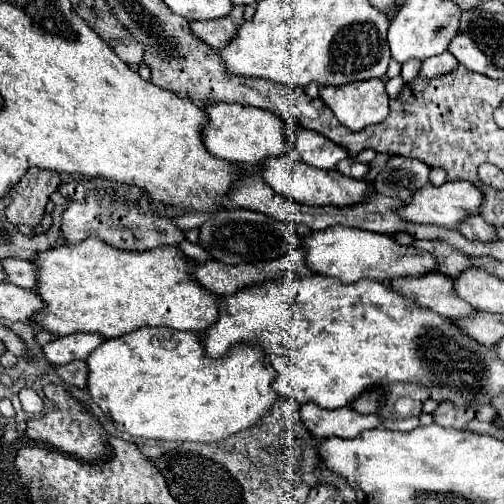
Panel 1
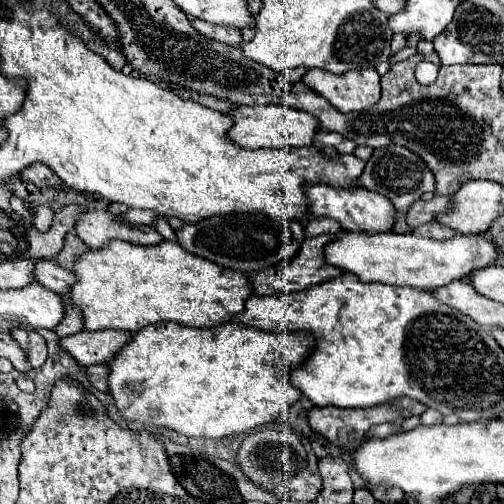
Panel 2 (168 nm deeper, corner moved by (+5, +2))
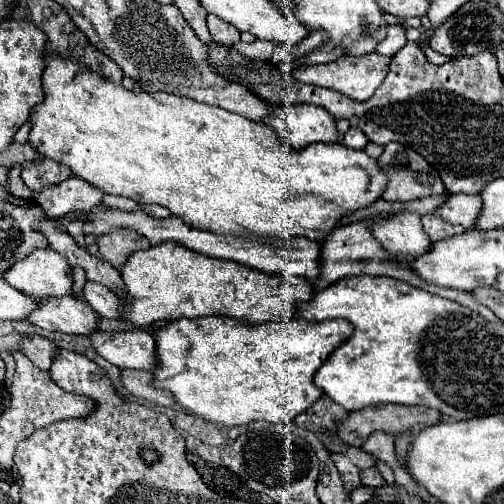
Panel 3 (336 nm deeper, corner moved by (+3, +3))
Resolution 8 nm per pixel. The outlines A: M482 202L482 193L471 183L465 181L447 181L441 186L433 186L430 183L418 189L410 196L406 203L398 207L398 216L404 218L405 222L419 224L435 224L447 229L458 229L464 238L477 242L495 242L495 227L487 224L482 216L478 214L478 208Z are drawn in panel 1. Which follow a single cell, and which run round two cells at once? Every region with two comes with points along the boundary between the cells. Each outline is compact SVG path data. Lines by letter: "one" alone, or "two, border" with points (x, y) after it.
A: two, border (477, 213), (469, 214), (457, 228)

